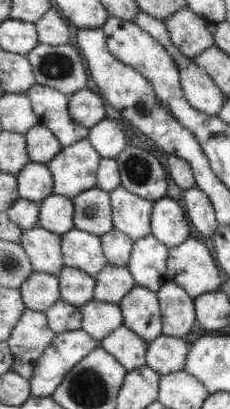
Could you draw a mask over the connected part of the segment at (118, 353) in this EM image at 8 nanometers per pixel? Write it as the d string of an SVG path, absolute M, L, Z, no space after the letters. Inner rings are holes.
M125 325L102 340L100 346L117 357L129 371L146 365L149 342Z

